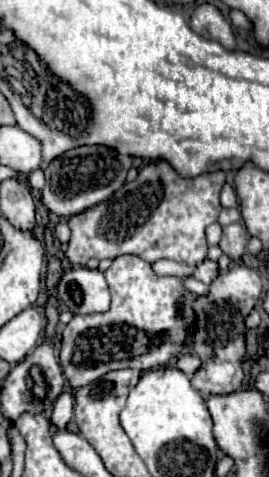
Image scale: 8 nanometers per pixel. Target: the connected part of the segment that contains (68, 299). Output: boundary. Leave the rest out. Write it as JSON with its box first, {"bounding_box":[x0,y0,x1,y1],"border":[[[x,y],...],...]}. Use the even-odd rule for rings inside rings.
{"bounding_box":[58,267,110,315],"border":[[[88,267],[66,271],[58,283],[58,297],[74,315],[102,313],[110,307],[110,293],[104,273]]]}

